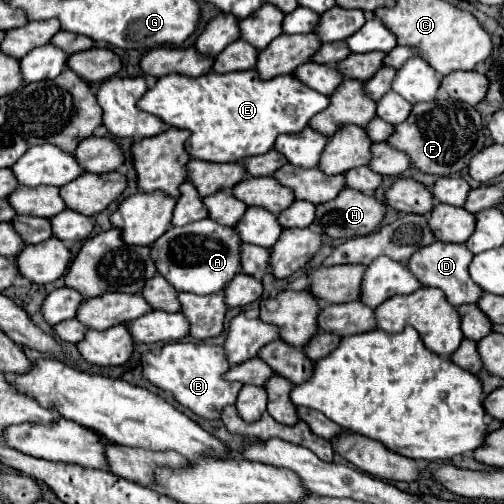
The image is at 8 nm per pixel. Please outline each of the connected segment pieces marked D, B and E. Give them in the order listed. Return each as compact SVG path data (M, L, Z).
M434 242L430 246L420 248L410 260L408 260L408 268L412 274L416 274L416 278L422 282L422 286L434 286L440 288L448 302L454 306L462 306L462 304L476 304L480 300L480 286L476 286L468 274L468 266L472 262L474 254L464 246L464 244L448 244L448 242Z
M172 342L164 344L158 354L146 352L142 356L144 376L158 388L172 392L174 398L190 408L194 414L216 420L224 406L234 404L238 392L242 388L240 382L228 382L224 378L226 370L230 370L228 358L222 346L210 346L204 342Z
M256 70L228 72L228 74L208 72L198 78L190 78L184 74L168 74L158 78L154 88L150 88L138 102L140 110L158 116L168 126L190 130L192 136L188 138L186 150L190 152L192 158L208 162L242 162L242 158L266 154L268 150L274 148L278 134L304 130L312 120L312 116L322 112L328 104L330 104L328 96L304 86L294 76L276 76L272 80L262 80L258 78Z

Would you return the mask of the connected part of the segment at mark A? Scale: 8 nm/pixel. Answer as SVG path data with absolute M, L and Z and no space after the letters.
M204 218L182 228L172 226L170 230L166 230L152 244L152 260L156 262L158 272L178 292L206 296L222 292L228 286L228 282L232 282L232 278L242 272L240 246L242 238L236 234L234 228L220 226L218 222L212 222L212 218Z

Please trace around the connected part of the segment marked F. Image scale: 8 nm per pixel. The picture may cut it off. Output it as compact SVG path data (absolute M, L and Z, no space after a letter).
M422 102L414 104L412 114L406 122L398 124L394 134L388 138L388 144L406 152L416 168L426 174L452 176L468 166L468 162L486 146L488 128L480 112L464 102Z

